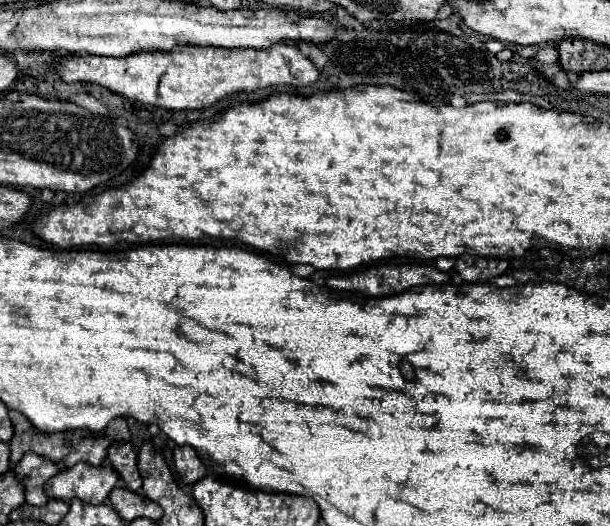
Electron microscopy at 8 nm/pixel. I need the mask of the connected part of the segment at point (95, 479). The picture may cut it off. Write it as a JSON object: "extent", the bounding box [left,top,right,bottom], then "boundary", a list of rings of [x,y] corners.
{"extent":[45,463,119,505],"boundary":[[[77,463],[71,469],[57,473],[45,485],[49,499],[81,499],[91,505],[101,505],[111,489],[119,483],[119,475],[113,471],[111,465],[93,467],[89,463]]]}

